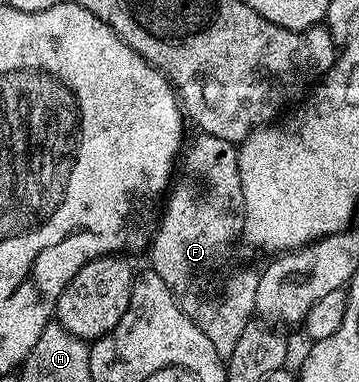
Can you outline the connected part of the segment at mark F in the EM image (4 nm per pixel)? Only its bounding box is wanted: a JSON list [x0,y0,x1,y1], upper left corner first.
[148,132,259,360]

